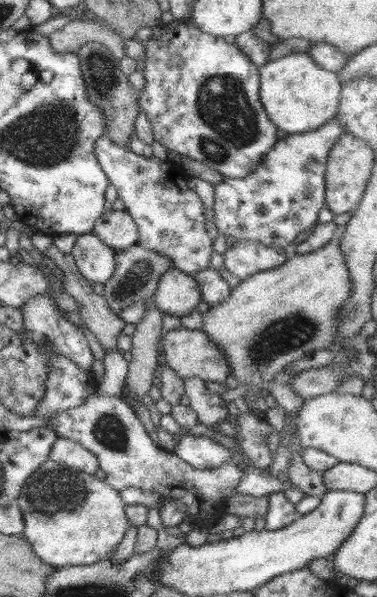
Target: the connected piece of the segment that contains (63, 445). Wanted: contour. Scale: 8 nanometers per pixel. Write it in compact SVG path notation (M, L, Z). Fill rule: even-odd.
M58 438L53 443L49 459L91 475L94 475L100 467L95 454L69 438Z

